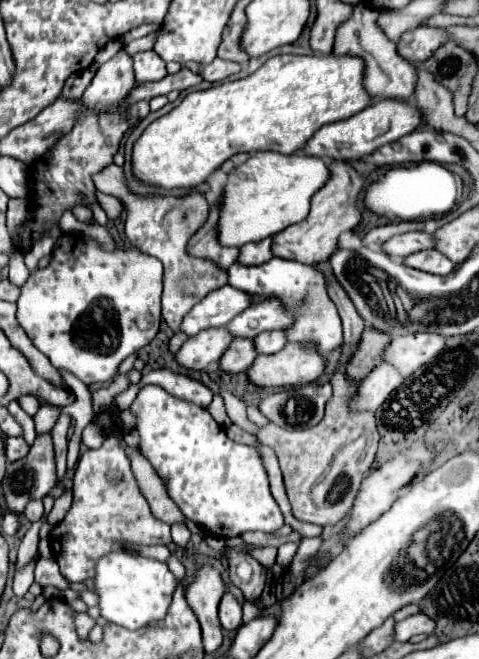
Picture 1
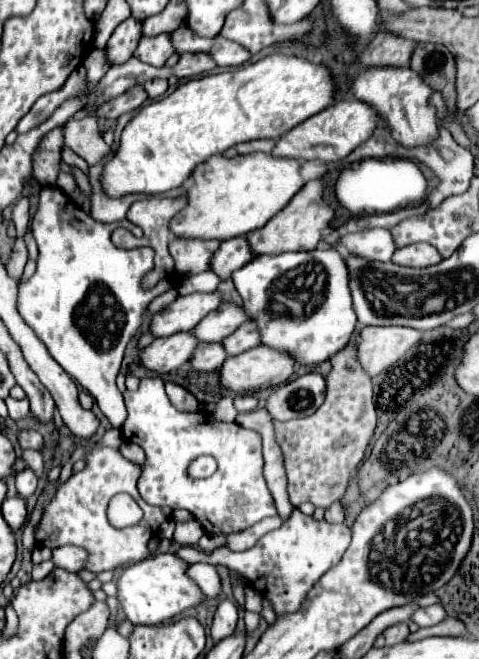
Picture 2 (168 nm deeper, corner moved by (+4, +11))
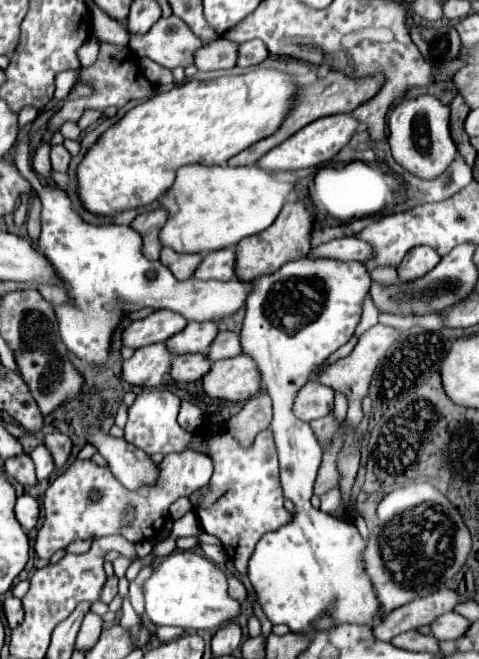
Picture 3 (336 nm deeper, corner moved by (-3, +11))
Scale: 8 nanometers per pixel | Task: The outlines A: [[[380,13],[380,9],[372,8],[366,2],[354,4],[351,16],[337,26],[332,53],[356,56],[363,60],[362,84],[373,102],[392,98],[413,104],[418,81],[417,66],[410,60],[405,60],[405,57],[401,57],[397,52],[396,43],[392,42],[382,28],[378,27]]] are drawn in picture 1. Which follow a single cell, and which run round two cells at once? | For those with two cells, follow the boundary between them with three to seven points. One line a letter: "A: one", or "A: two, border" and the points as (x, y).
A: one

